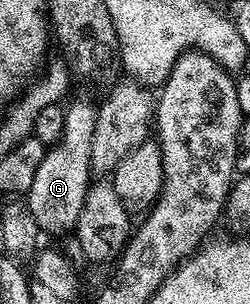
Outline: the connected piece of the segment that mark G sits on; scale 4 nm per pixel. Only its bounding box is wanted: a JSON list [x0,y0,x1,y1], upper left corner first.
[26,97,97,235]

